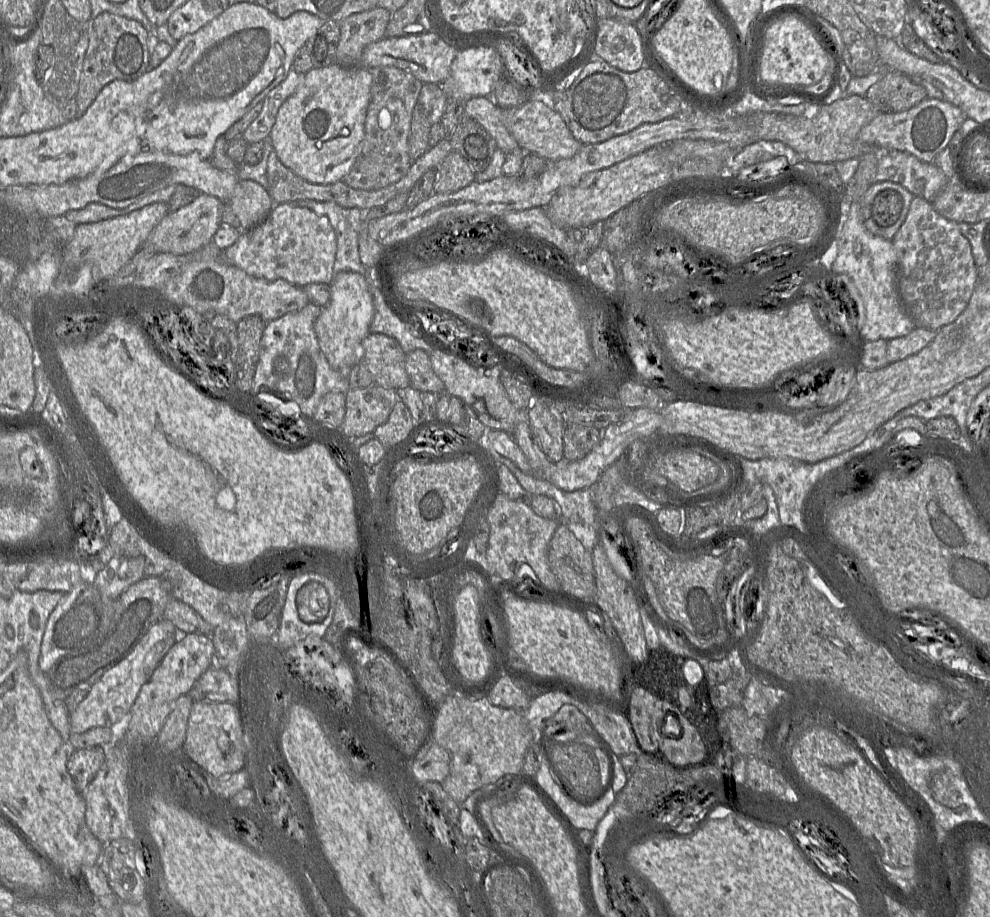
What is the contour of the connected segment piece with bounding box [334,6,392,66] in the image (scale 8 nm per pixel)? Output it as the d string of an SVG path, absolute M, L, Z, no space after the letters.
M380 6L354 13L340 24L340 39L335 52L335 62L340 66L359 66L366 46L385 37L391 12Z

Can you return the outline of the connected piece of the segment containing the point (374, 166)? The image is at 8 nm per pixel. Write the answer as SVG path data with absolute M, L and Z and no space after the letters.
M393 66L369 68L372 75L370 102L367 109L364 139L359 154L343 181L354 189L376 190L399 181L413 161L409 155L408 137L413 109L423 83L410 73Z

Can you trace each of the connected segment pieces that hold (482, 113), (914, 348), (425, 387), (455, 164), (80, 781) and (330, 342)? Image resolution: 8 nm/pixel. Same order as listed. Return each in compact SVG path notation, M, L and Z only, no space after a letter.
M491 96L472 97L465 101L465 114L480 123L494 138L505 155L519 148L518 142L504 124L504 110Z
M915 327L909 334L888 340L887 357L889 363L903 360L916 354L931 343L938 330Z
M415 349L406 354L405 369L410 379L410 385L420 392L440 394L444 384L435 374L428 353Z
M452 150L436 169L434 193L446 194L458 191L475 179L475 173L467 161Z
M95 746L71 750L67 769L81 795L104 763L105 749L102 746Z
M352 271L337 273L330 283L330 301L314 323L319 347L333 369L352 368L363 358L363 339L374 316L372 294L365 277Z

